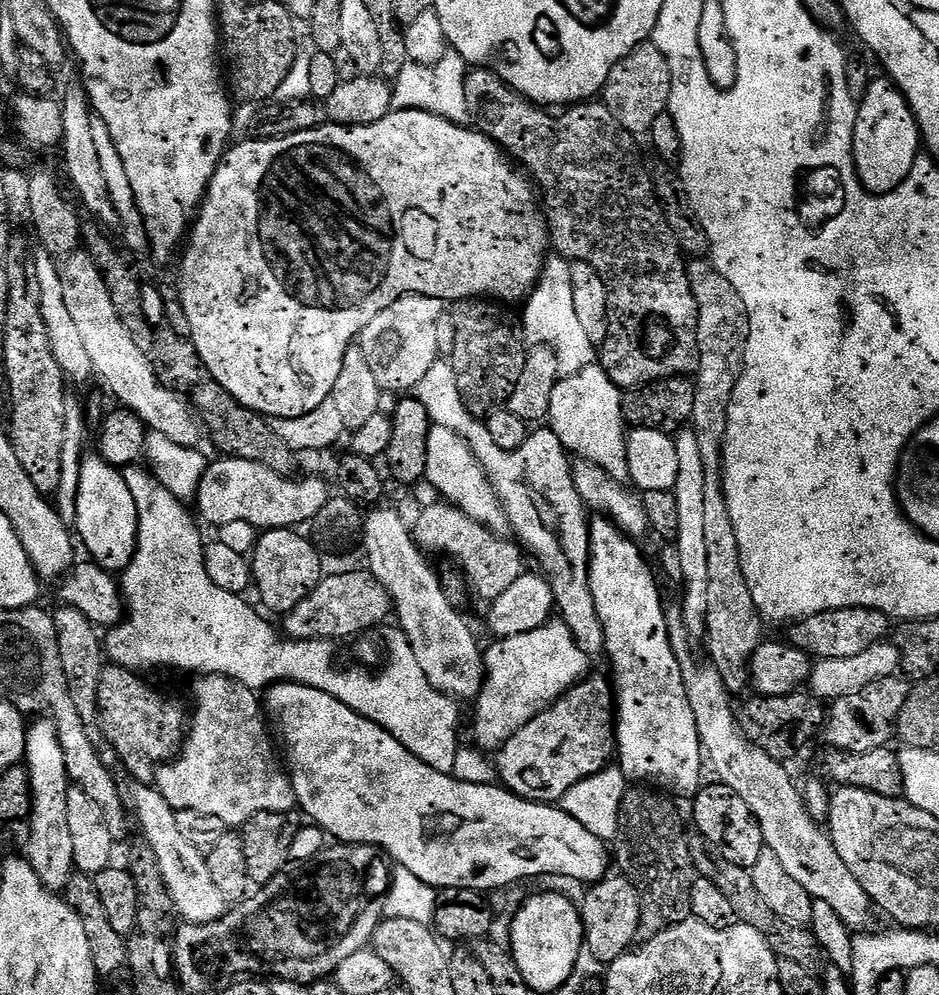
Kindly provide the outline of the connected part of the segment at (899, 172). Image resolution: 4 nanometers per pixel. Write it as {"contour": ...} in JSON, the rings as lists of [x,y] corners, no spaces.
{"contour":[[[881,78],[873,79],[864,88],[858,100],[858,112],[868,116],[864,125],[858,128],[853,135],[850,145],[854,153],[857,165],[863,166],[871,160],[876,160],[876,188],[877,193],[889,192],[898,188],[903,180],[907,180],[912,165],[918,159],[918,153],[922,148],[922,137],[919,128],[916,127],[916,119],[906,102],[906,98],[894,87],[891,80]]]}

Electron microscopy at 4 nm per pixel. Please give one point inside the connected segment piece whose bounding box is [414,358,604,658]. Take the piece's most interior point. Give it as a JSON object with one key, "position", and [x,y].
{"position":[534,485]}

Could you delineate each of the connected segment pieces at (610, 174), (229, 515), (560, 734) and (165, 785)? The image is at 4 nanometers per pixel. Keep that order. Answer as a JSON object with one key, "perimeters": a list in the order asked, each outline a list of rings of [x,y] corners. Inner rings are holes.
{"perimeters":[[[[473,67],[464,78],[464,90],[468,115],[475,131],[490,137],[493,143],[496,144],[496,147],[507,153],[513,161],[521,160],[525,168],[532,174],[533,177],[531,176],[531,179],[535,182],[535,185],[538,188],[539,186],[542,188],[543,192],[541,190],[540,198],[544,220],[548,224],[551,247],[555,251],[557,248],[562,255],[569,256],[572,262],[589,264],[593,273],[599,276],[600,280],[607,286],[609,293],[606,335],[598,348],[598,364],[603,368],[605,374],[608,375],[609,379],[615,381],[615,384],[621,390],[641,388],[644,384],[652,384],[655,380],[668,380],[672,376],[687,377],[697,367],[698,353],[696,343],[697,305],[688,282],[686,260],[680,257],[680,250],[676,244],[678,243],[678,237],[668,224],[665,209],[656,195],[656,189],[649,171],[645,171],[634,157],[623,156],[620,153],[620,136],[623,137],[625,131],[624,127],[614,118],[614,114],[610,114],[610,110],[606,110],[603,102],[577,102],[560,111],[537,106],[533,101],[521,96],[520,93],[512,91],[507,84],[503,84],[493,72],[488,71],[486,68]]],[[[216,458],[212,460],[200,479],[194,497],[195,511],[208,524],[219,526],[234,522],[246,522],[251,528],[295,529],[296,524],[312,522],[330,499],[328,488],[312,476],[309,480],[287,480],[272,468],[259,464],[256,458]]],[[[577,682],[572,685],[559,699],[553,700],[548,707],[543,708],[541,712],[537,712],[536,716],[530,722],[526,722],[517,732],[513,732],[511,738],[505,742],[502,747],[495,753],[494,759],[495,767],[500,767],[499,783],[503,785],[509,792],[514,793],[515,796],[522,797],[523,800],[535,800],[541,804],[552,804],[553,802],[560,802],[567,791],[570,790],[576,783],[582,782],[588,776],[595,774],[597,771],[603,769],[604,765],[609,763],[609,758],[614,752],[614,726],[610,721],[610,708],[607,704],[604,705],[604,696],[592,684],[584,684],[588,682]]],[[[200,676],[197,681],[192,688],[192,712],[190,708],[190,723],[182,747],[175,758],[155,769],[154,788],[160,799],[169,809],[210,816],[217,825],[228,824],[224,826],[242,826],[254,818],[254,814],[263,812],[287,813],[288,807],[293,807],[294,798],[287,779],[283,775],[276,776],[272,769],[272,756],[268,753],[269,733],[257,693],[225,676]]]]}

